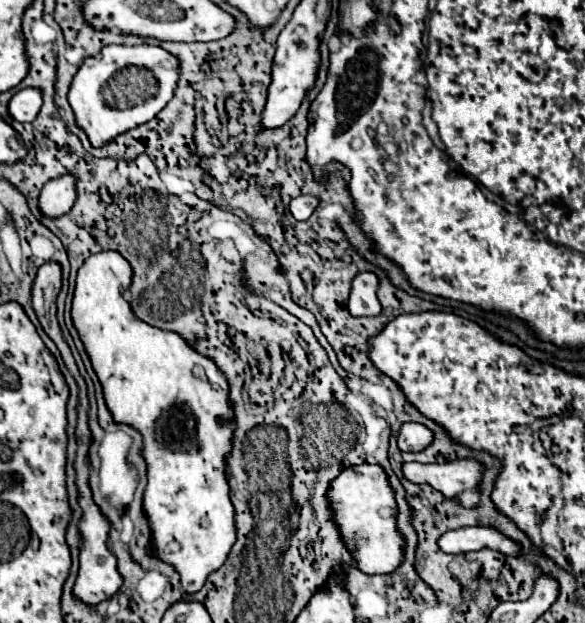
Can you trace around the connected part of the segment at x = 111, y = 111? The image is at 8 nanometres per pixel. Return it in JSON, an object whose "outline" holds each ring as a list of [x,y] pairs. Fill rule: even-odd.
{"outline":[[[107,45],[101,49],[101,59],[85,59],[73,77],[69,89],[69,103],[75,111],[77,125],[87,133],[93,147],[101,147],[109,143],[115,135],[133,129],[141,123],[153,119],[173,97],[179,81],[179,59],[173,53],[165,51],[159,45]]]}

